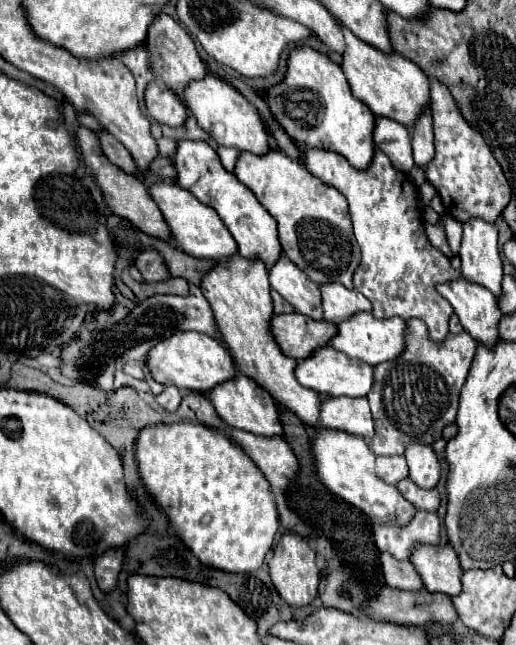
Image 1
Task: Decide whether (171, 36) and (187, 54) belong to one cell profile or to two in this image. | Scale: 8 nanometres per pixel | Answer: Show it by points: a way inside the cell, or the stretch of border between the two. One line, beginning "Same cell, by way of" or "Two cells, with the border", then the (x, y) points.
Same cell, by way of (182, 47)

